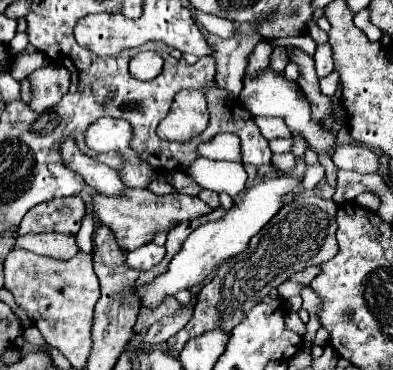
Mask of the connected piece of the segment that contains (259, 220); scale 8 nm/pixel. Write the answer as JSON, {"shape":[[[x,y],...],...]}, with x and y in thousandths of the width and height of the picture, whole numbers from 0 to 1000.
{"shape":[[[740,476],[695,481],[684,492],[669,492],[669,497],[654,497],[634,514],[623,514],[618,535],[593,562],[583,562],[583,578],[573,578],[562,595],[506,611],[501,622],[491,622],[481,632],[481,643],[466,654],[461,676],[440,692],[440,703],[430,708],[430,719],[415,741],[405,741],[379,768],[344,773],[344,800],[354,805],[354,827],[394,838],[425,800],[445,800],[455,784],[491,784],[491,778],[511,773],[532,751],[542,724],[552,724],[588,692],[628,676],[634,649],[664,622],[664,611],[674,611],[710,573],[710,562],[720,557],[720,546],[715,546],[720,524],[730,524],[740,514],[761,514],[761,486],[740,481]]]}

